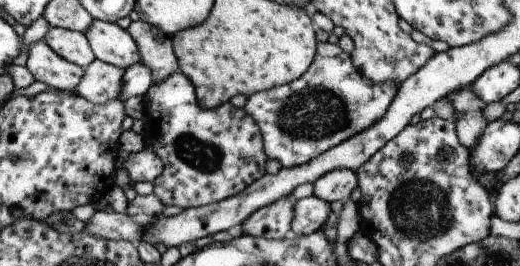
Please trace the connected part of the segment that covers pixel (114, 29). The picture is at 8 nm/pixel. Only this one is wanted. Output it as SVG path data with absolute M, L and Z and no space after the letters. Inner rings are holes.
M92 19L84 36L95 59L122 70L140 61L133 38L115 22Z

